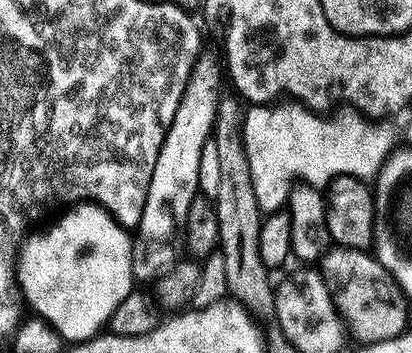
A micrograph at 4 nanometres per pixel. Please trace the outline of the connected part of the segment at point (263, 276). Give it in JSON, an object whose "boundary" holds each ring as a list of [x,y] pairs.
{"boundary":[[[236,96],[221,97],[216,108],[216,119],[212,125],[211,142],[218,151],[219,183],[218,192],[214,195],[216,211],[218,212],[218,236],[220,245],[218,253],[226,260],[226,284],[229,295],[235,301],[248,307],[253,315],[259,319],[271,319],[276,312],[276,292],[273,279],[268,279],[270,267],[262,264],[262,256],[258,256],[258,232],[262,221],[262,211],[258,208],[258,196],[254,196],[254,180],[250,176],[250,160],[246,160],[246,144],[244,143],[244,115],[245,107],[241,99]]]}

